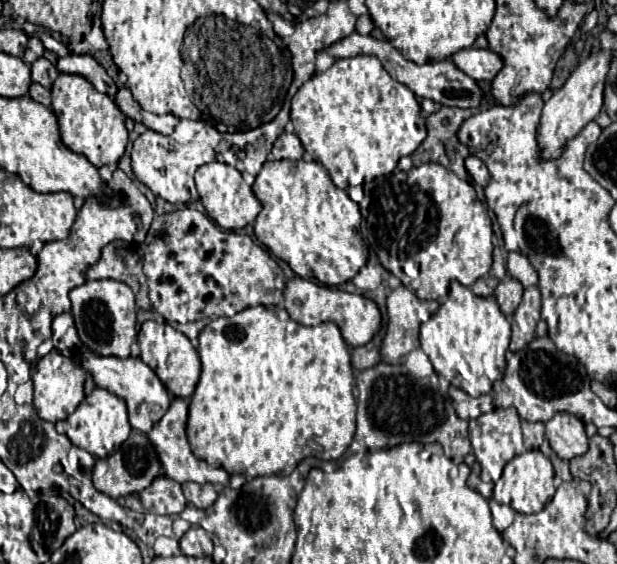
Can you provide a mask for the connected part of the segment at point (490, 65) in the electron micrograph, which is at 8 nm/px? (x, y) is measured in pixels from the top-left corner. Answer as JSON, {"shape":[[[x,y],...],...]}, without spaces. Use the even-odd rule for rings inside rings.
{"shape":[[[461,49],[449,57],[465,75],[475,81],[491,81],[493,75],[501,69],[503,59],[489,49]]]}

